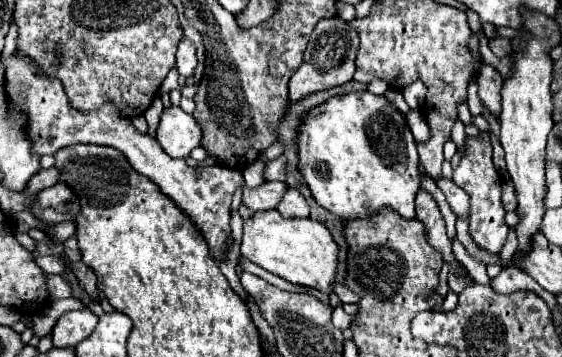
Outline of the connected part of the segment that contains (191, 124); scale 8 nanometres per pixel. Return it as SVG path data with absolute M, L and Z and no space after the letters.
M172 106L160 116L156 140L172 158L188 158L190 152L202 144L202 128L192 114Z

